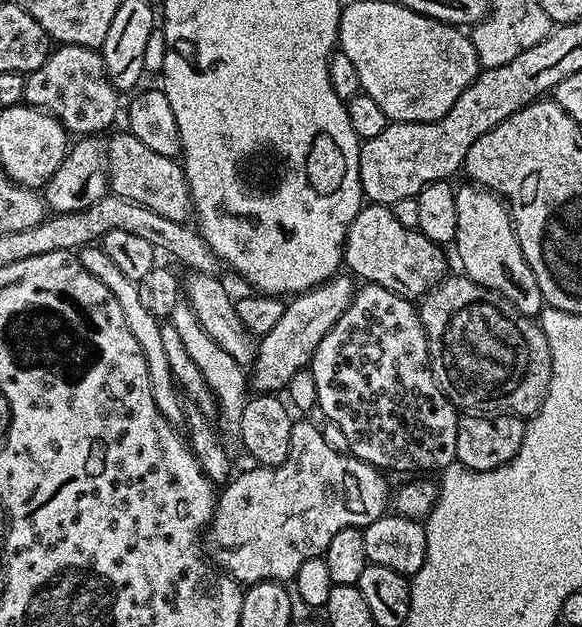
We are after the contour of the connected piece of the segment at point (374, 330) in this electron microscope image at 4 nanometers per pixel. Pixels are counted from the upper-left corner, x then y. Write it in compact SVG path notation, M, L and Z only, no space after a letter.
M364 283L361 288L361 291L359 288L353 294L346 313L342 313L342 317L338 317L338 321L334 321L330 333L326 333L326 337L322 337L322 341L312 358L310 370L314 373L314 385L318 389L316 407L340 430L341 437L348 442L347 450L351 454L370 465L379 467L381 471L385 473L391 473L391 471L412 471L408 473L443 472L444 468L449 467L456 459L458 425L460 424L461 416L458 414L456 406L442 393L442 389L432 372L428 342L426 341L426 333L422 329L419 310L414 306L413 300L404 299L398 293L394 293L377 283Z

